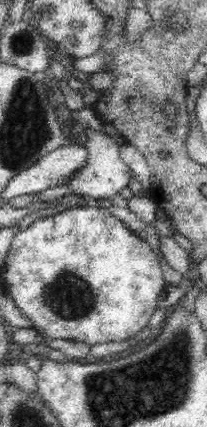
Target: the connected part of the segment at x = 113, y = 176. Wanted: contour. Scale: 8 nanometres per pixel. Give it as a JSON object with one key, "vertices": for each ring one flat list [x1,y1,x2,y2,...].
{"vertices":[[87,129,86,149,87,159,84,164,77,168,66,180,61,180,56,187,66,187,66,192,76,193,85,197,95,197,99,199,108,199,110,202,115,195,123,192,127,188,129,179,134,178,131,170,123,163,119,153,119,145,114,138,99,132,97,130]]}

